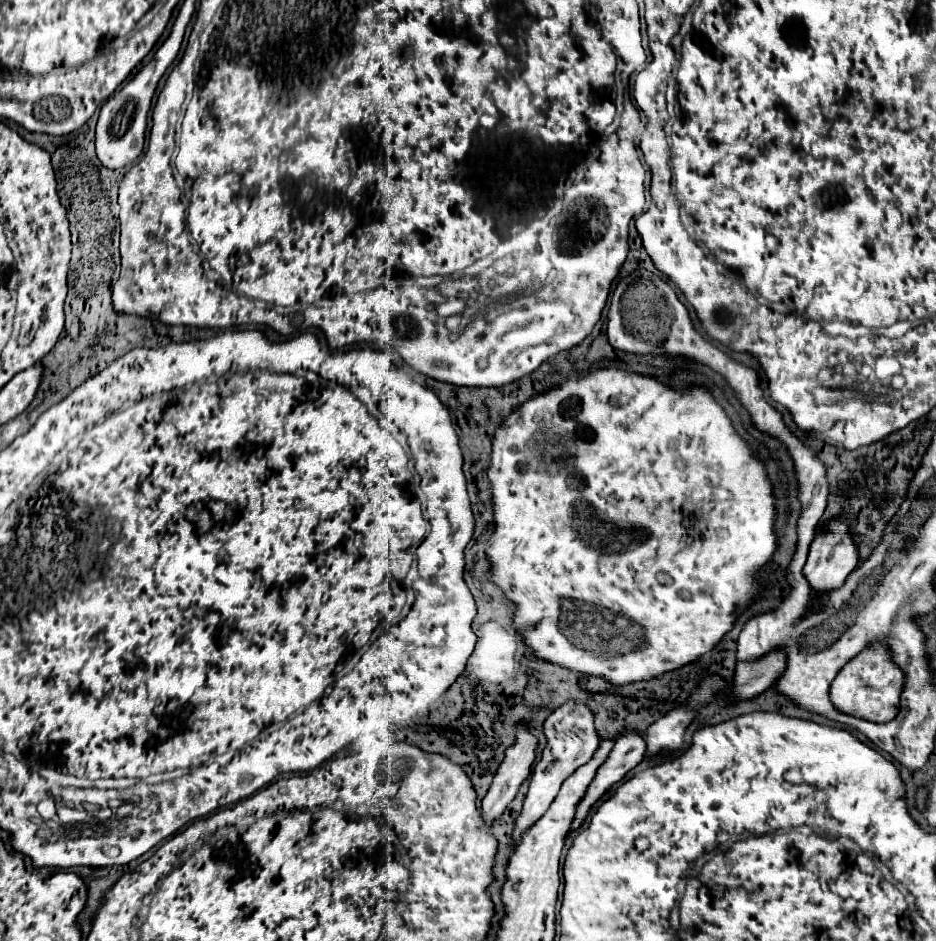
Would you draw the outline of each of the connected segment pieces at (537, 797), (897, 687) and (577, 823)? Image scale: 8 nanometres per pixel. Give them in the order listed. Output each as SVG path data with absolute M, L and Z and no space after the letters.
M563 704L543 722L543 732L547 736L547 744L541 752L541 760L535 764L535 768L531 772L529 792L523 800L523 810L519 812L519 816L513 824L513 832L511 832L515 846L519 846L521 836L547 812L547 808L555 800L563 780L569 778L579 766L589 762L593 752L599 746L597 732L591 724L591 710L585 704Z
M871 642L849 664L845 664L845 668L839 670L839 674L831 682L829 694L833 706L839 712L861 720L885 724L891 722L899 712L899 696L903 692L903 686L905 686L905 672L893 660L891 648L887 644Z
M625 732L619 740L615 740L613 750L609 752L607 760L597 768L595 778L591 780L583 800L577 804L573 822L571 822L571 830L575 832L581 828L581 824L585 822L591 806L613 786L617 784L631 768L635 768L645 756L645 742L641 740L641 736L637 732Z

